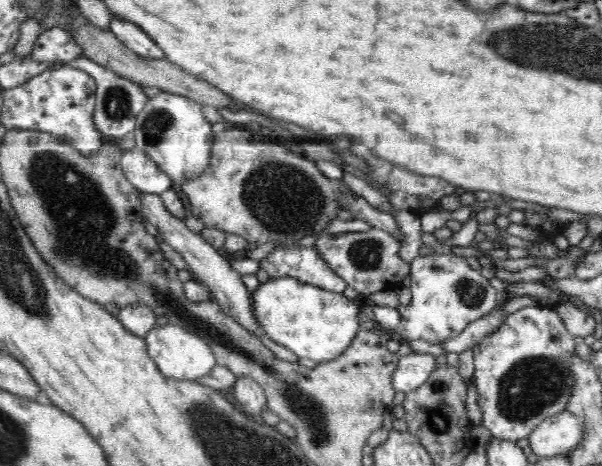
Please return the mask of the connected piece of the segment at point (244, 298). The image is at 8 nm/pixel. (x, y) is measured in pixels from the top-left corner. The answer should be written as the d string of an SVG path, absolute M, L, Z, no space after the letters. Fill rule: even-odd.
M145 194L141 199L141 206L144 218L158 229L158 233L162 234L163 240L173 250L183 256L188 263L189 271L199 282L210 289L211 300L221 306L225 315L239 323L247 331L263 335L264 329L260 327L260 323L256 319L253 307L253 293L243 284L243 274L232 267L231 261L225 259L223 255L219 255L219 251L205 241L200 233L191 231L183 220L174 217L167 211L161 200L161 195Z

